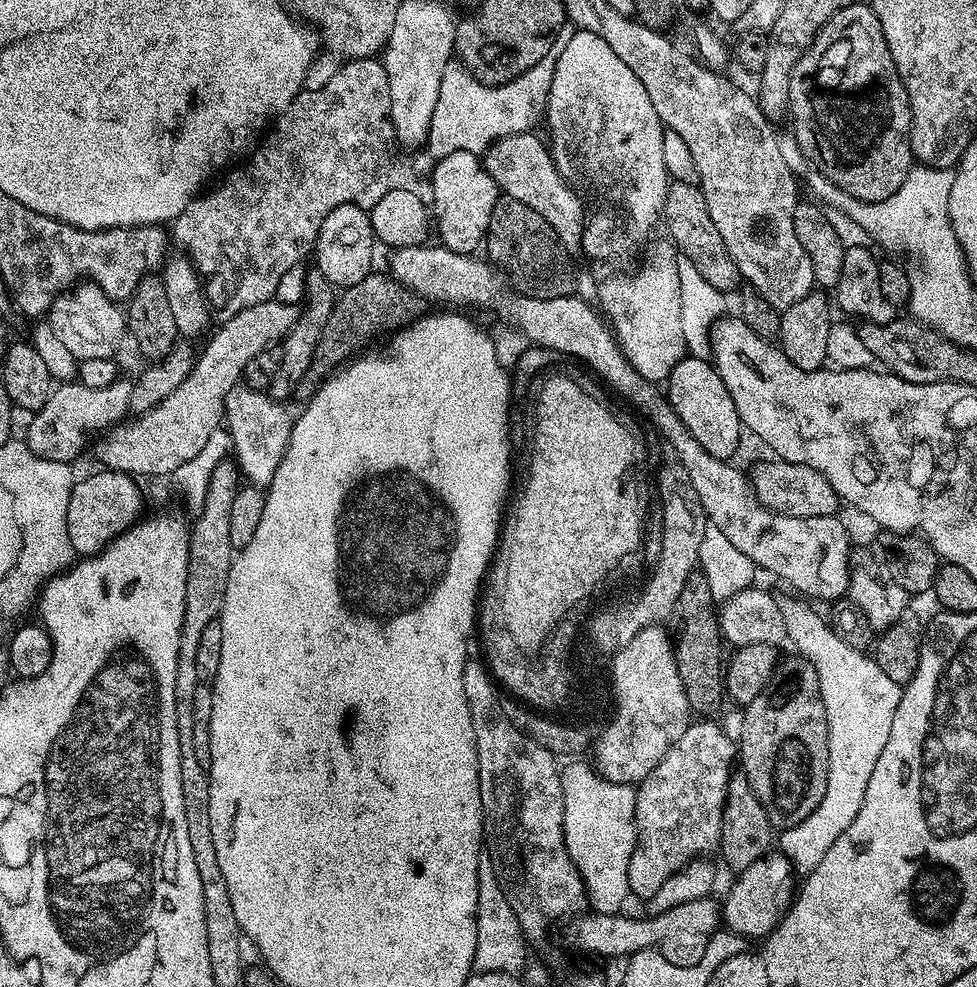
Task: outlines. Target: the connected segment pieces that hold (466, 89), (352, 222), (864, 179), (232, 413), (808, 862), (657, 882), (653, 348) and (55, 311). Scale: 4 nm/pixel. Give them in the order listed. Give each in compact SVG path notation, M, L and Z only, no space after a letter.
M547 59L539 60L534 67L504 84L484 84L463 64L450 62L442 74L442 86L438 86L438 102L434 106L428 140L436 140L444 152L466 150L483 154L503 136L527 132L533 127L536 99L539 96L541 99L551 80L552 64Z
M343 204L330 214L326 214L326 222L322 222L322 230L318 230L314 257L315 269L330 281L333 288L343 290L362 282L374 270L372 255L378 249L378 241L372 229L372 217L357 204Z
M854 2L834 13L821 26L812 45L798 58L790 74L790 125L802 154L814 162L834 186L842 186L846 194L862 202L882 202L906 182L906 174L914 166L912 155L912 107L908 104L908 91L894 66L886 34L867 4Z
M242 382L232 387L230 392L226 394L224 424L232 439L234 460L241 471L241 475L253 487L266 488L270 485L278 466L284 460L285 451L292 437L292 425L294 423L293 413L290 414L284 407L286 406L279 401L274 401L265 391Z
M777 595L778 610L782 610L788 640L796 647L793 649L810 661L818 674L818 686L828 723L828 776L844 776L842 780L828 778L826 782L830 788L844 790L844 814L840 816L840 824L836 822L836 828L822 826L814 830L816 840L810 840L808 823L803 820L798 822L798 826L783 829L779 833L779 851L791 860L797 873L807 874L820 867L822 857L830 850L830 846L834 846L842 833L851 828L854 818L858 818L858 810L862 810L862 802L868 797L866 782L870 782L870 774L876 772L874 765L886 746L886 738L890 738L890 726L894 726L894 710L898 710L902 688L886 678L882 666L878 666L867 651L848 646L838 638L831 623L825 617L823 620L808 605L811 603L792 596Z
M704 718L701 724L696 722L689 723L686 731L682 734L682 738L678 738L678 742L672 744L672 749L662 758L662 762L658 762L658 766L654 766L654 770L650 770L650 774L641 780L636 788L636 845L630 854L630 866L628 867L628 882L629 890L633 897L641 896L647 898L652 896L658 890L658 886L662 886L662 882L666 882L666 878L670 878L670 874L679 872L684 867L685 863L697 858L707 857L708 852L715 853L720 847L720 839L722 838L722 814L724 813L724 803L726 802L726 794L728 793L728 777L730 769L728 763L735 761L738 756L738 748L732 740L719 728L716 724L711 724L711 719Z
M663 239L647 245L648 256L656 263L653 268L640 268L633 276L624 276L617 282L616 304L609 306L607 316L624 357L644 380L653 382L667 381L670 370L686 355L676 265L673 263L678 252L671 239Z
M91 282L77 283L57 295L46 313L46 323L77 361L111 357L120 339L126 336L125 309L117 301L111 300L99 285Z

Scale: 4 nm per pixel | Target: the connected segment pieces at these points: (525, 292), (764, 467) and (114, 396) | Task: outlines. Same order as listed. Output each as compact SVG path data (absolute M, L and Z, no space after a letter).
M503 194L496 199L494 214L490 214L488 223L486 248L487 244L487 259L504 273L507 283L521 296L537 296L549 300L571 296L577 291L577 277L574 269L568 265L569 253L550 222L546 222L538 210L530 210L526 202L518 202L518 198Z
M779 458L760 460L750 471L750 487L762 507L790 518L818 518L837 515L842 508L840 495L814 470L805 464L786 462Z
M118 378L110 386L86 386L79 382L64 382L53 387L52 396L28 424L26 443L34 454L51 460L75 461L75 456L84 448L91 428L107 430L129 415L132 403L133 381Z

